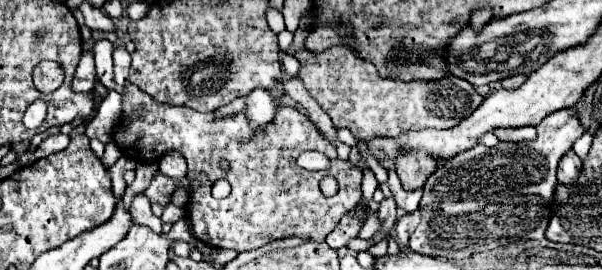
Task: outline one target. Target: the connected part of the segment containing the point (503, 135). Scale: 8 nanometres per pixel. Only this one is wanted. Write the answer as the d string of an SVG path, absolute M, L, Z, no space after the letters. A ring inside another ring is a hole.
M526 125L526 127L508 127L508 129L496 129L494 135L500 139L500 141L530 141L534 139L536 135L536 129L532 125Z

